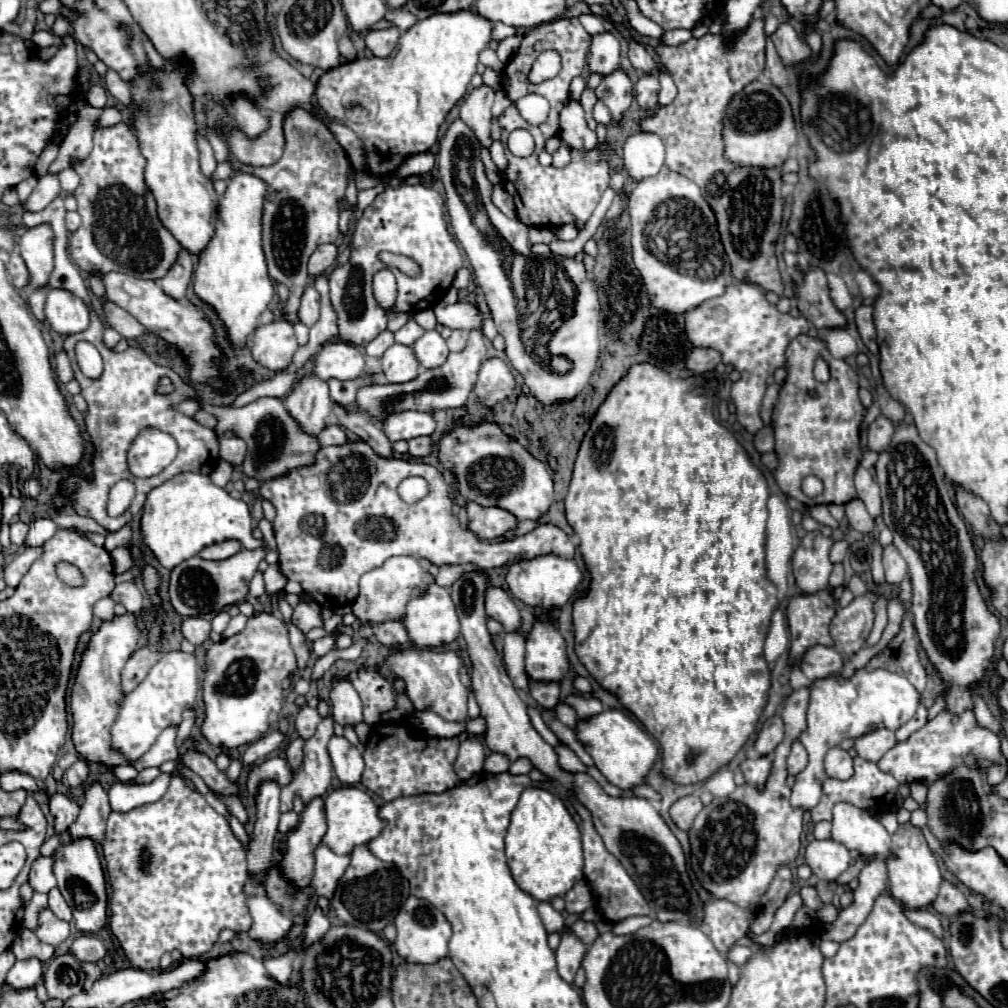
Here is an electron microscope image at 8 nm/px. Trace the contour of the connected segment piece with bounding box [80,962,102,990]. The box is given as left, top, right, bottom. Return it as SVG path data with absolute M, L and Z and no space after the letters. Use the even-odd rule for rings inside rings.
M80 962L80 966L82 966L82 970L85 972L85 979L87 979L84 981L83 989L88 990L88 988L92 987L92 982L102 976L102 972L100 972L100 968L98 968L96 964L92 964L92 962Z

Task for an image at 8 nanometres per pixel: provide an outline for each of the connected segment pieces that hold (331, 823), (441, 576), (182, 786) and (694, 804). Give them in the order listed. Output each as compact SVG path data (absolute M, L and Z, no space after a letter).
M344 786L338 790L332 790L324 796L324 812L328 830L322 838L322 842L334 852L334 854L350 854L356 846L368 844L372 838L380 834L384 828L382 820L378 818L378 806L374 804L372 796L356 786Z
M468 563L465 565L444 565L439 567L435 582L443 587L450 587L463 574L474 571L476 566Z
M172 774L168 792L158 802L138 806L138 808L134 808L130 812L124 812L124 814L112 812L108 816L102 852L104 852L104 858L106 858L106 870L108 870L108 878L110 878L110 886L112 886L112 898L108 902L110 930L118 938L126 958L130 960L130 964L134 968L138 968L138 970L158 970L160 968L160 958L166 952L172 952L172 950L180 950L184 960L200 958L200 956L204 956L204 954L208 954L212 950L212 946L216 944L216 940L218 940L222 930L230 928L234 932L246 932L250 928L250 914L246 912L246 902L244 902L244 896L242 896L242 884L246 882L246 848L232 834L232 828L230 828L228 820L224 816L220 816L214 808L210 808L208 802L204 800L204 796L200 792L196 792L182 776Z
M684 796L680 800L676 800L670 808L670 818L672 822L680 828L680 830L688 830L694 816L702 810L702 802L696 796Z

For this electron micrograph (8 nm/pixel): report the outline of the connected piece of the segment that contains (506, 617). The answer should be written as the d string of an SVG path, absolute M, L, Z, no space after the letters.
M502 586L486 588L486 614L490 618L496 618L498 622L502 622L506 632L516 630L520 626L518 606Z

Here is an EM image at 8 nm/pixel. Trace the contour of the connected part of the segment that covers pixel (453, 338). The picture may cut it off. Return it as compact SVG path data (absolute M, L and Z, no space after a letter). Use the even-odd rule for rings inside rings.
M452 330L450 338L446 342L448 342L450 352L460 352L468 342L468 332L466 330Z

